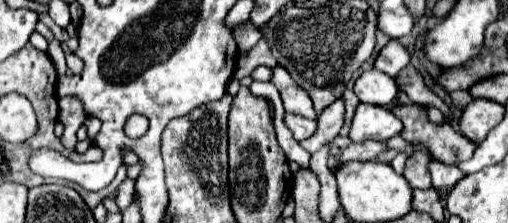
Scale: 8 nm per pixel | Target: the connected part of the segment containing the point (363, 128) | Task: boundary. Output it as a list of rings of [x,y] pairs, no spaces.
[[[359,103],[353,115],[349,139],[359,143],[365,139],[387,141],[403,129],[403,123],[385,107],[375,107],[367,103]]]

